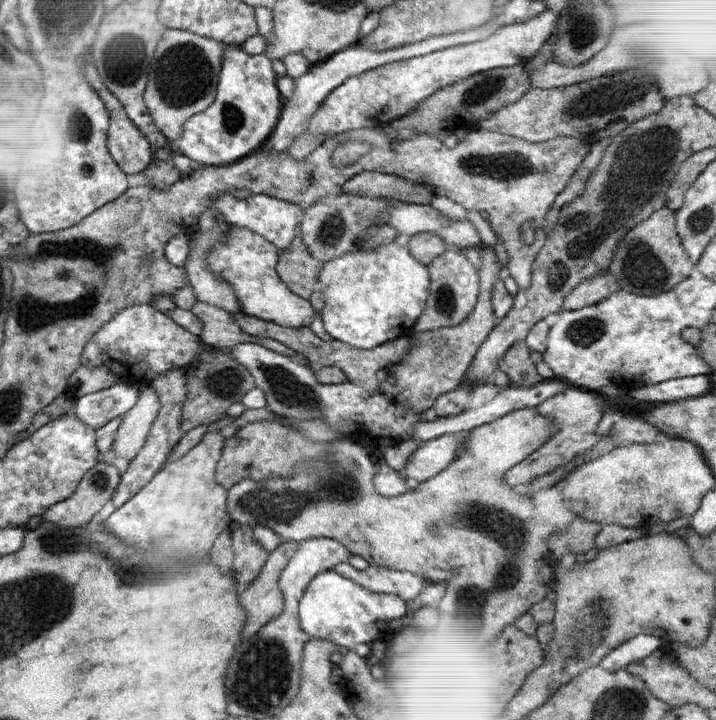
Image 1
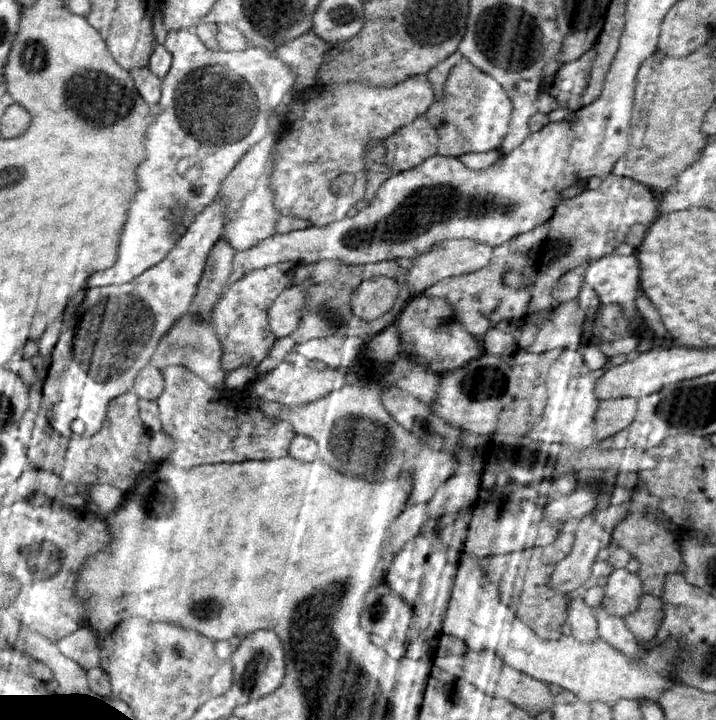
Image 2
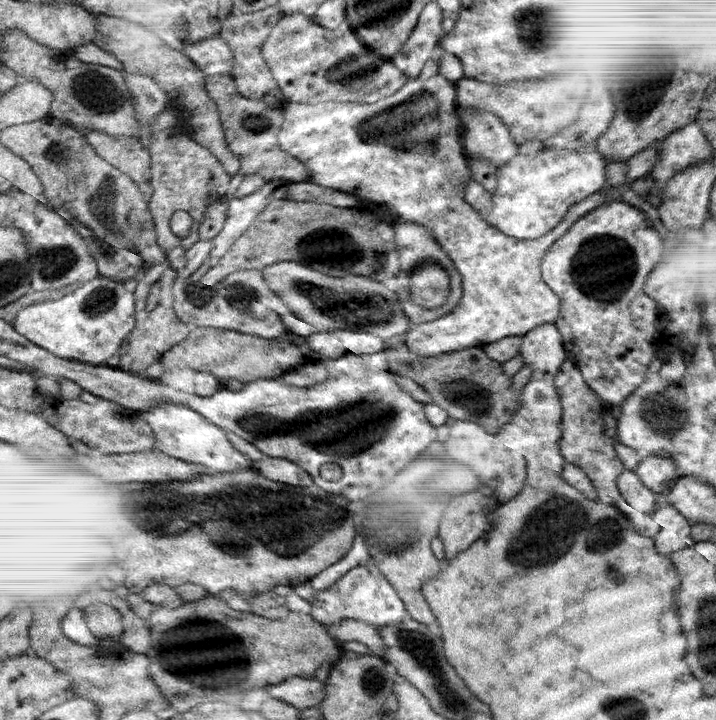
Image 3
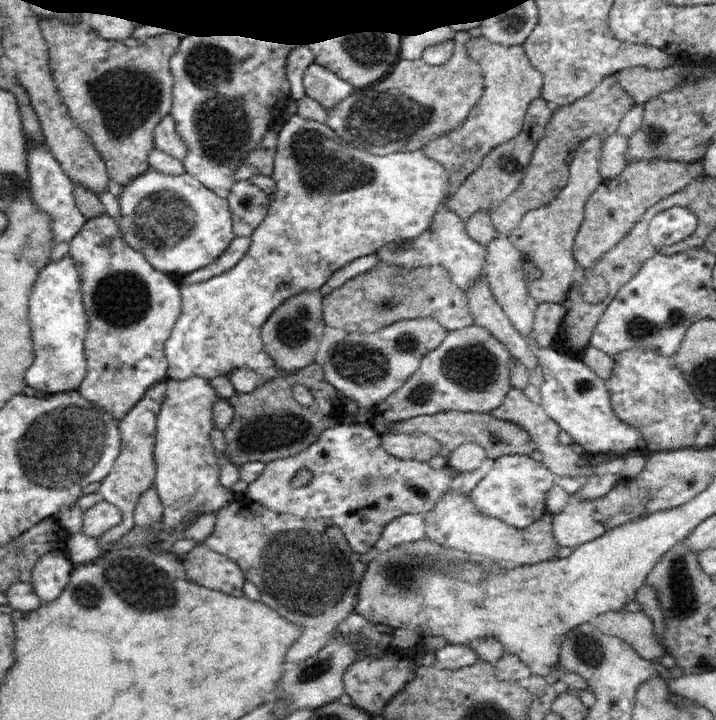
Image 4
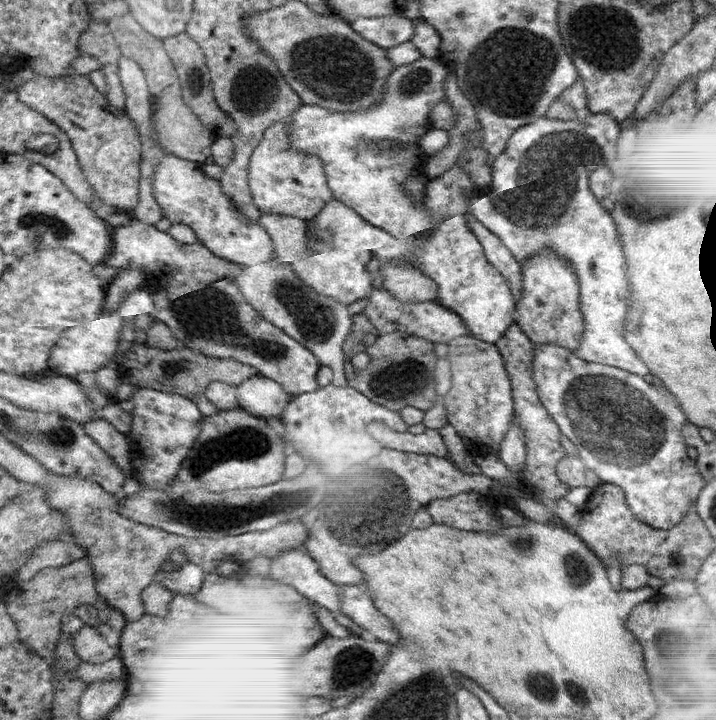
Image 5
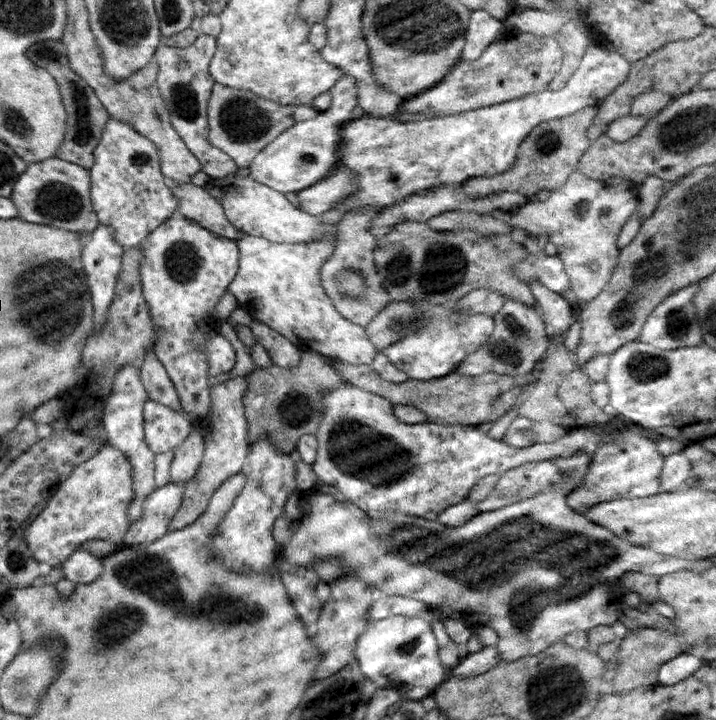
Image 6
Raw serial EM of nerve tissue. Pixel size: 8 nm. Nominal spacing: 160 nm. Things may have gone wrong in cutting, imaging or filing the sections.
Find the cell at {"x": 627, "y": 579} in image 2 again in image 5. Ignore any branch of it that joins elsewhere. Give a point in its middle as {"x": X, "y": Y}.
{"x": 90, "y": 647}

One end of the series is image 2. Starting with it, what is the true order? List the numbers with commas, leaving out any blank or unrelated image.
2, 5, 4, 3, 6, 1

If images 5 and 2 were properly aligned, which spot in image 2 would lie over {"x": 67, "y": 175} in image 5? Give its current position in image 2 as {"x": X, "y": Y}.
{"x": 695, "y": 140}

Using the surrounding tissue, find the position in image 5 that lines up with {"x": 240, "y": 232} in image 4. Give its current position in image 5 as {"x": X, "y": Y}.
{"x": 486, "y": 182}

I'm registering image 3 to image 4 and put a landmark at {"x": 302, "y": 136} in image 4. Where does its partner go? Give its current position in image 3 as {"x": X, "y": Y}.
{"x": 426, "y": 90}

